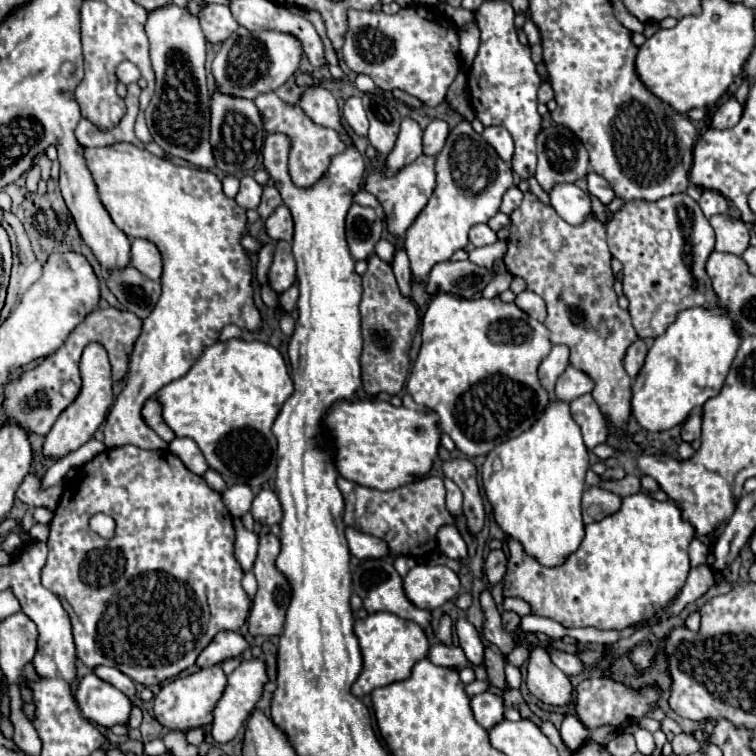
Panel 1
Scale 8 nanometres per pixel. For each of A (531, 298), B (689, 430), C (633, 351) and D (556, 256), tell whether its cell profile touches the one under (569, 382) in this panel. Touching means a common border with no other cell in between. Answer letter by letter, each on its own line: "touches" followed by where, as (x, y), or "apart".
A: apart
B: apart
C: apart
D: touches (585, 374)

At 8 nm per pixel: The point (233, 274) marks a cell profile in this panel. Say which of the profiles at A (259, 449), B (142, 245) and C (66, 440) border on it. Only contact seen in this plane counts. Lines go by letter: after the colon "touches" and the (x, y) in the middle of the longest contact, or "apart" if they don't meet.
A: touches (188, 370)
B: touches (157, 248)
C: touches (108, 411)

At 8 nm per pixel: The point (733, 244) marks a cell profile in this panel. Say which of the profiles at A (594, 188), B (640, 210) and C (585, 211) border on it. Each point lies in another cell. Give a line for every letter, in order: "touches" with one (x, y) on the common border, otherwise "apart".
A: apart
B: touches (714, 233)
C: apart

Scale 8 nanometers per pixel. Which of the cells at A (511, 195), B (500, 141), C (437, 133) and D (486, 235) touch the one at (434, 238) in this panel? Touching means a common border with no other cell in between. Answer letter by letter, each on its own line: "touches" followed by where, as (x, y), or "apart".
A: touches (502, 197)
B: touches (494, 149)
C: touches (445, 142)
D: touches (469, 231)

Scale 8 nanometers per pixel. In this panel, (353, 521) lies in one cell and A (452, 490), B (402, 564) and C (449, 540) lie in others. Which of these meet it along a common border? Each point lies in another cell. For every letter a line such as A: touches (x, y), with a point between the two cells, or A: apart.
A: touches (445, 499)
B: touches (407, 556)
C: touches (437, 533)

